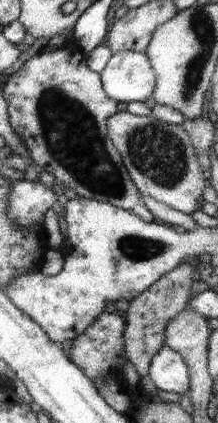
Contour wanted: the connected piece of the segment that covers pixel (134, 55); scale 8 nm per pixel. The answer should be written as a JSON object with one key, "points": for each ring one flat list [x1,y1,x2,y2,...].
{"points":[[118,51,108,58,99,80,110,100,128,104,151,97,155,73,145,53]]}

